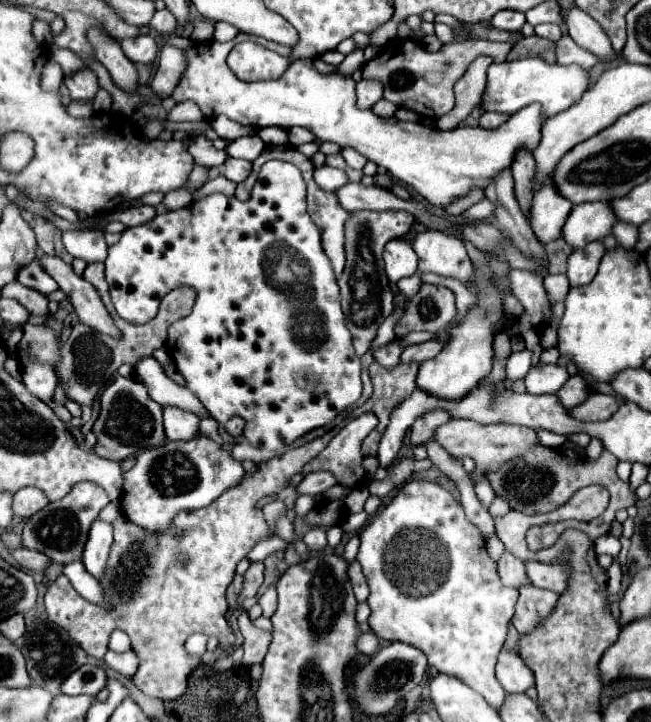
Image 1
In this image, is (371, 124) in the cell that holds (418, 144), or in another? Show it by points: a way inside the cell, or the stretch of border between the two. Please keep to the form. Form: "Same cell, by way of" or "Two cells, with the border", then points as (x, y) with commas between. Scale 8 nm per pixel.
Same cell, by way of (392, 148)

